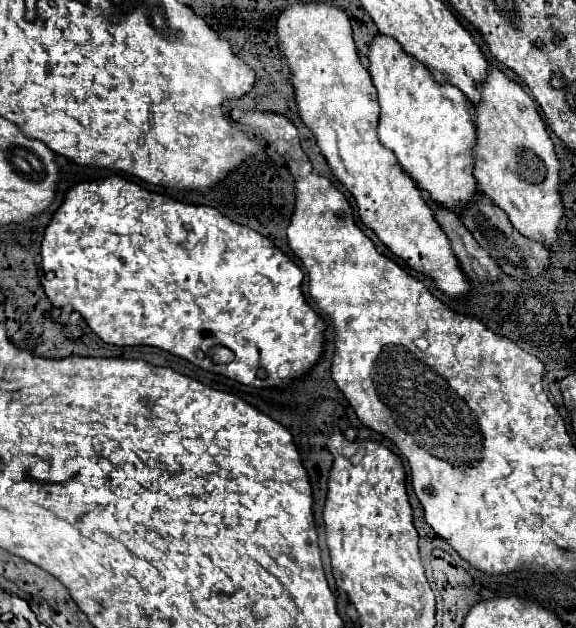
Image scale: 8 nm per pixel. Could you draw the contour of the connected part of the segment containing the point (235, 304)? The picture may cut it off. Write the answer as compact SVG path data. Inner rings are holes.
M111 176L107 180L95 180L95 182L81 182L73 186L61 208L55 212L51 224L45 230L43 244L41 244L41 258L43 258L43 272L45 276L41 278L41 286L49 298L49 302L55 308L71 308L79 312L89 328L107 344L115 346L155 346L161 350L171 352L173 356L185 358L193 362L195 366L223 374L235 382L255 386L255 388L277 388L285 390L293 380L303 378L305 374L311 372L311 368L319 362L319 358L325 352L325 330L327 324L321 320L321 316L307 304L305 296L301 294L301 282L303 282L303 272L301 268L291 262L269 238L261 236L259 232L235 224L229 218L225 218L219 210L211 206L193 206L193 204L183 204L177 200L171 200L169 196L149 192L141 188L135 182L129 182L121 176ZM215 346L225 346L235 354L235 360L227 366L217 366L211 360L211 348Z

